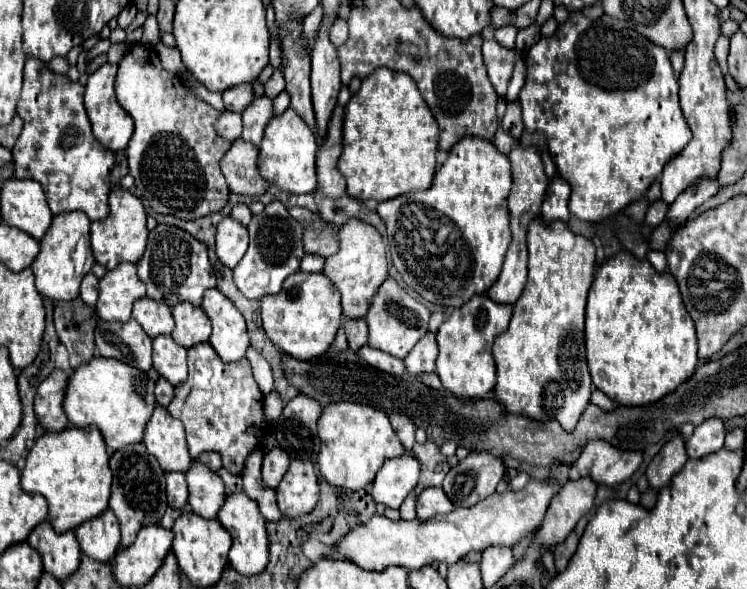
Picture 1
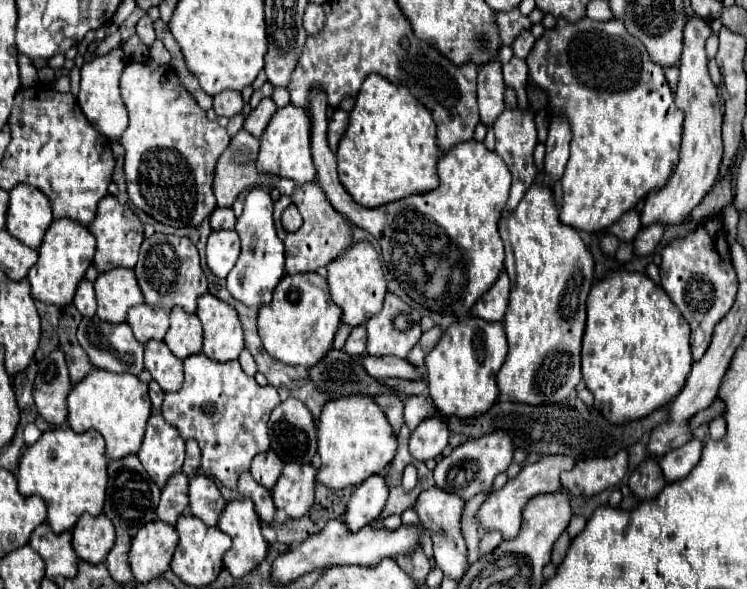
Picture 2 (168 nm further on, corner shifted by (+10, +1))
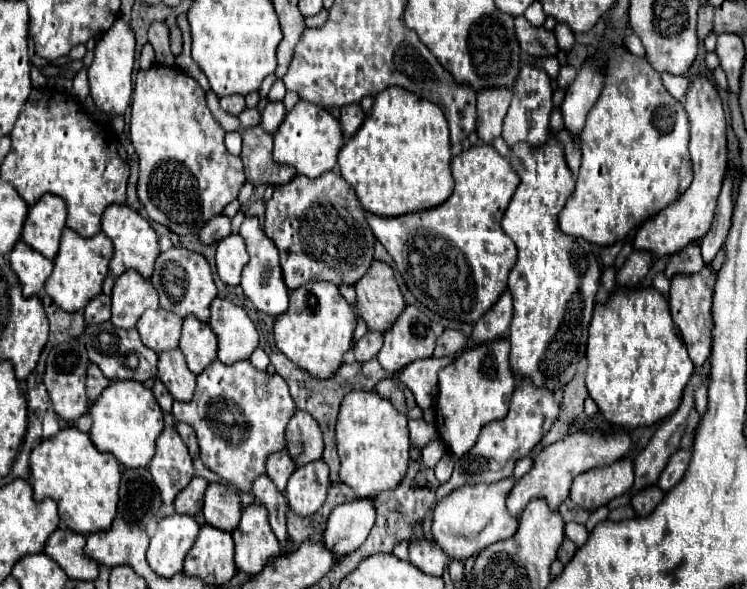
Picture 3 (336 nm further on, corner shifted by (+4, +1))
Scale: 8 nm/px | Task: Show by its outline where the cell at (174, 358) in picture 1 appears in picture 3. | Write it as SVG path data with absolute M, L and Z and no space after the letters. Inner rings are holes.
M180 349L164 351L158 357L158 377L176 401L190 401L196 389L196 375L188 369Z

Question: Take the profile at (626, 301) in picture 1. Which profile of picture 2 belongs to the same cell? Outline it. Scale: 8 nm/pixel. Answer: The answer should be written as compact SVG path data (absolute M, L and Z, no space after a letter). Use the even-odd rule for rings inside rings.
M608 271L608 275L596 281L586 301L586 331L581 350L581 372L586 387L594 395L594 407L610 421L632 421L642 419L670 403L682 389L690 369L690 327L666 297L666 291L656 285L646 273L630 271Z

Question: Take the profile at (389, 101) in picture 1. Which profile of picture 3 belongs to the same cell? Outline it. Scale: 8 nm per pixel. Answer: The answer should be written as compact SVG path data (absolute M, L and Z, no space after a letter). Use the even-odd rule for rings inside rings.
M388 87L374 99L374 107L364 119L362 127L356 131L352 139L346 141L346 145L338 153L338 167L342 179L348 181L348 185L356 191L364 211L380 217L396 217L442 205L454 189L450 161L452 153L448 123L440 107L400 87Z

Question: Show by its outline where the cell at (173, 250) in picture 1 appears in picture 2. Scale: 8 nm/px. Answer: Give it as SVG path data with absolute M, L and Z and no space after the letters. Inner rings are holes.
M154 233L152 237L144 239L134 271L144 293L144 301L148 305L160 305L162 309L172 309L174 305L178 305L186 313L194 313L196 299L208 291L208 281L200 267L198 249L188 237Z

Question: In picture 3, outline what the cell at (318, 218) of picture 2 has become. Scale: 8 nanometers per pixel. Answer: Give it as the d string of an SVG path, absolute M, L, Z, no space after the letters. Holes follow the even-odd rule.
M328 171L316 179L296 175L290 183L278 185L266 203L264 227L276 243L282 277L290 291L312 281L354 285L374 261L376 237L366 223L356 193L336 171Z

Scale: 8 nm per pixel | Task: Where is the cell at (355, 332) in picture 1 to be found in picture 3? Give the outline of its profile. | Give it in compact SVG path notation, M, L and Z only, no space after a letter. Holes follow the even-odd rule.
M368 331L356 345L354 345L354 353L358 361L370 361L376 357L376 353L380 351L382 345L382 333L378 331Z

